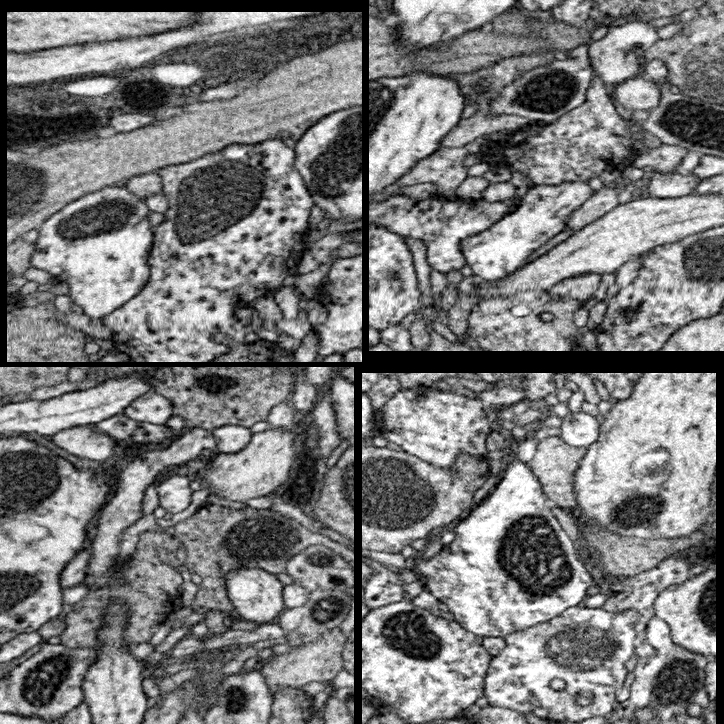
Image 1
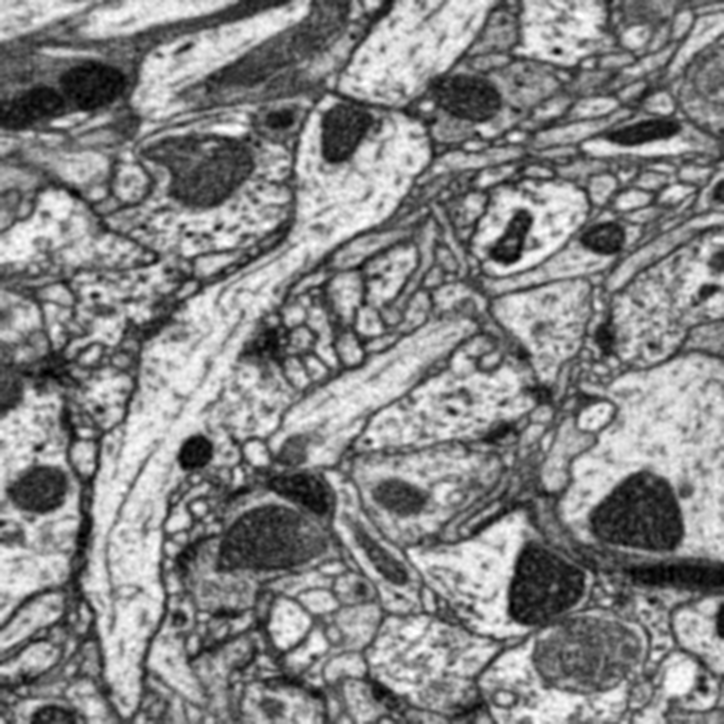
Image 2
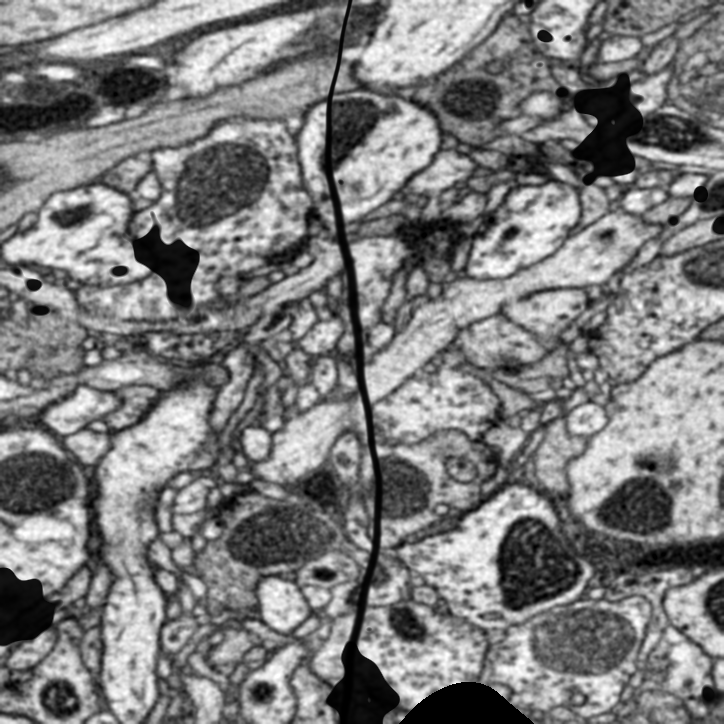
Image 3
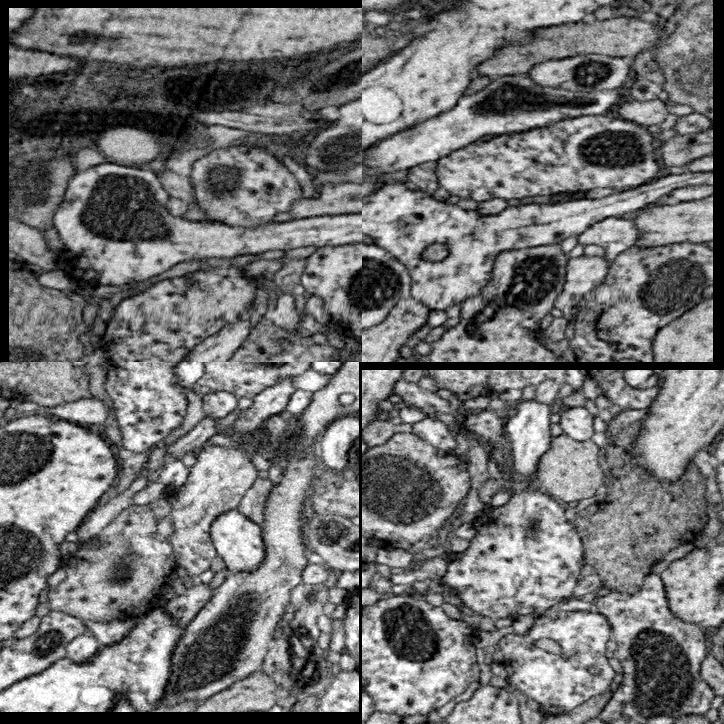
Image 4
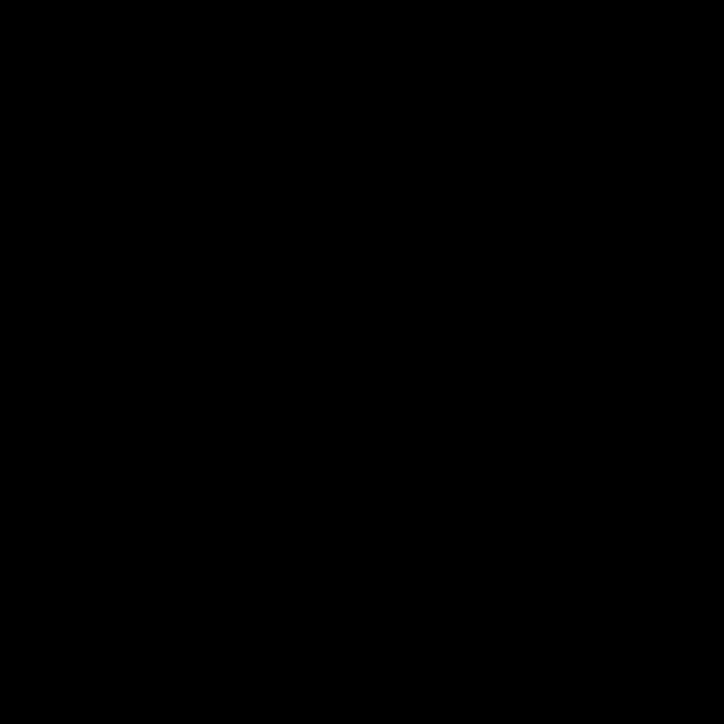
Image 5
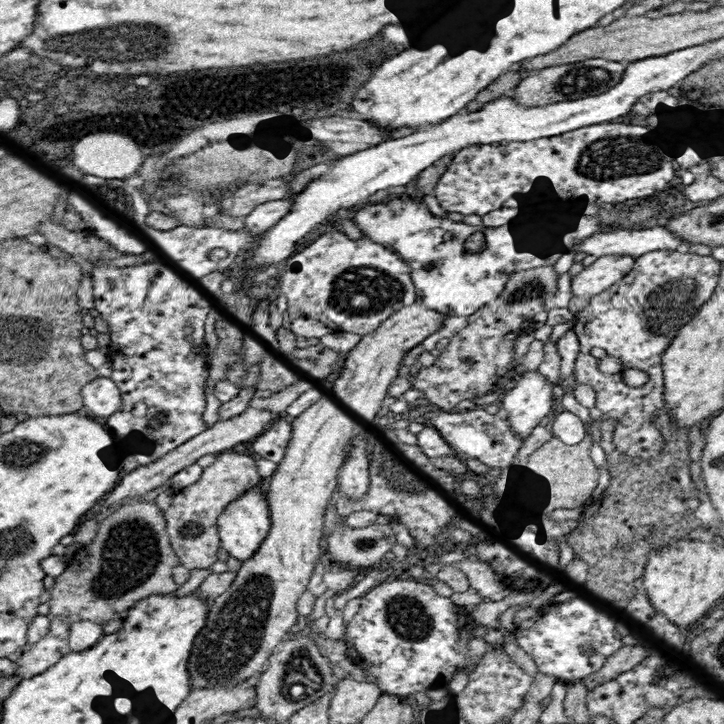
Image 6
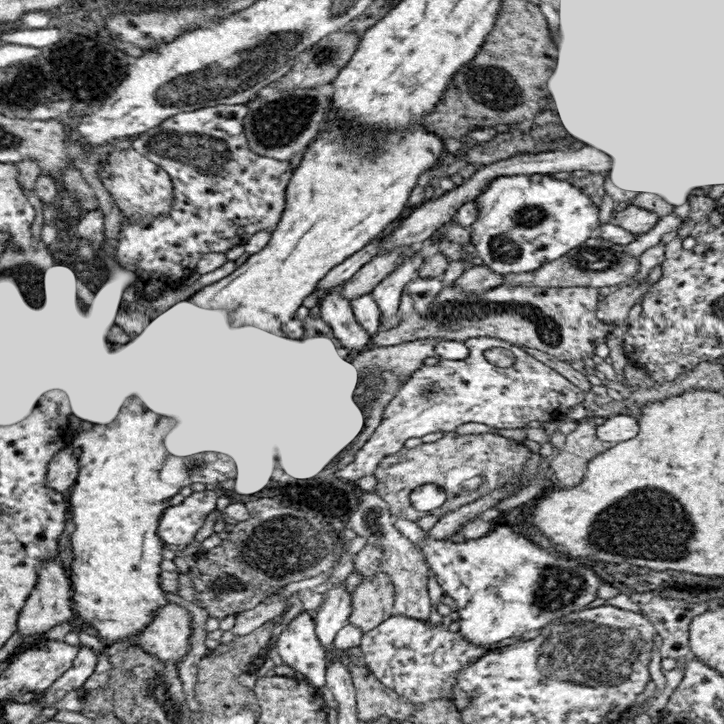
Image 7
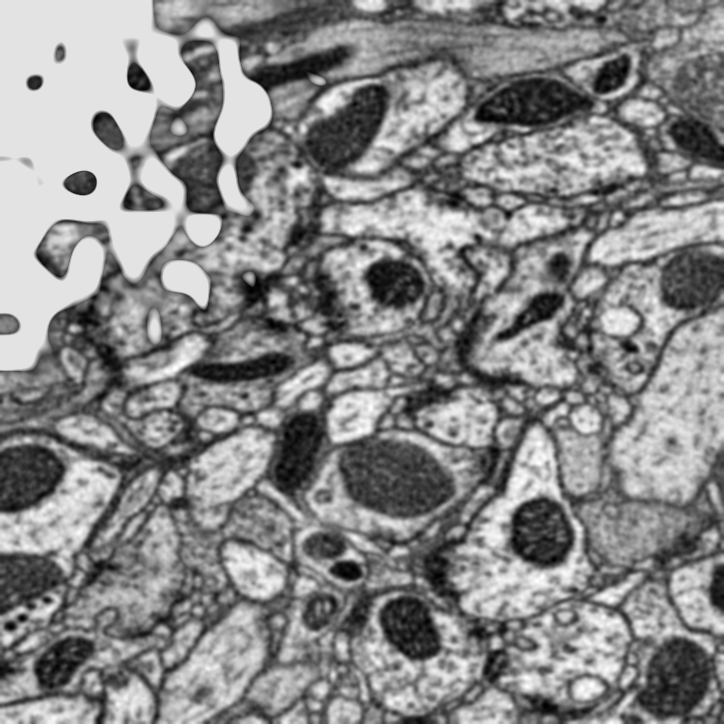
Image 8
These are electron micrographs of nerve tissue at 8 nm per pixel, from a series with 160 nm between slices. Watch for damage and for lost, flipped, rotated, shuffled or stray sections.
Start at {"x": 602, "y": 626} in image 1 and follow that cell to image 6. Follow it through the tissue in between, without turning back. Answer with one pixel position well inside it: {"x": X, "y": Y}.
{"x": 582, "y": 617}

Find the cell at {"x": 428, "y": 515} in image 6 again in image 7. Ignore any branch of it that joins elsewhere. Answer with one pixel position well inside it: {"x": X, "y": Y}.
{"x": 454, "y": 459}

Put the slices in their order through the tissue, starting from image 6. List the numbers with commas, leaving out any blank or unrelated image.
6, 4, 8, 1, 3, 2, 7

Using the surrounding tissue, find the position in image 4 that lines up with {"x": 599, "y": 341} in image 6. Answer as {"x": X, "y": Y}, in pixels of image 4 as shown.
{"x": 593, "y": 333}

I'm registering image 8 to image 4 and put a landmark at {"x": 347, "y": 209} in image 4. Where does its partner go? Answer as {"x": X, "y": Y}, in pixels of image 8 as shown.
{"x": 348, "y": 196}

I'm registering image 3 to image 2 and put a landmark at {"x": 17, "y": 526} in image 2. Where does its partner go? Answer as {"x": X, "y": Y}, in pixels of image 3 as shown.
{"x": 13, "y": 521}

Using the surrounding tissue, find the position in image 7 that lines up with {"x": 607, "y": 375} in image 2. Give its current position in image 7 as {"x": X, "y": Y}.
{"x": 620, "y": 390}

